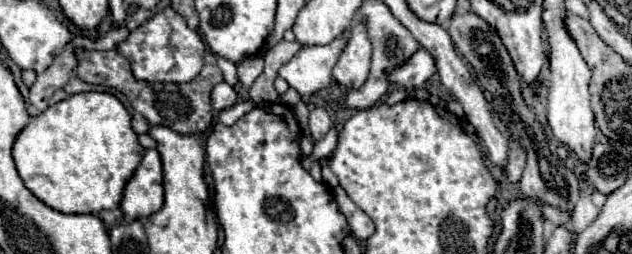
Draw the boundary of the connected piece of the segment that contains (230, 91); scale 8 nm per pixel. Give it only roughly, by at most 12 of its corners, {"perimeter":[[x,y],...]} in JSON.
{"perimeter":[[226,81],[212,89],[212,107],[230,109],[238,95]]}

